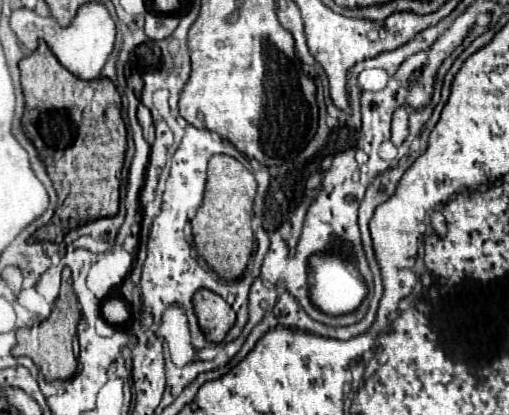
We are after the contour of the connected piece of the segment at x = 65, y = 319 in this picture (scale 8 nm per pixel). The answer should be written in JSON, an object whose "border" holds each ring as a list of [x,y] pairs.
{"border":[[[64,268],[62,270],[62,288],[60,288],[60,296],[58,300],[54,302],[54,308],[52,308],[52,314],[40,322],[40,326],[36,328],[36,354],[32,356],[36,366],[40,368],[40,372],[44,374],[44,378],[48,382],[52,380],[68,380],[74,376],[76,368],[78,368],[78,360],[74,356],[74,350],[72,350],[72,344],[74,344],[74,338],[76,338],[76,328],[78,328],[78,322],[80,322],[80,306],[78,306],[78,298],[72,290],[72,278],[70,278],[70,270]]]}

